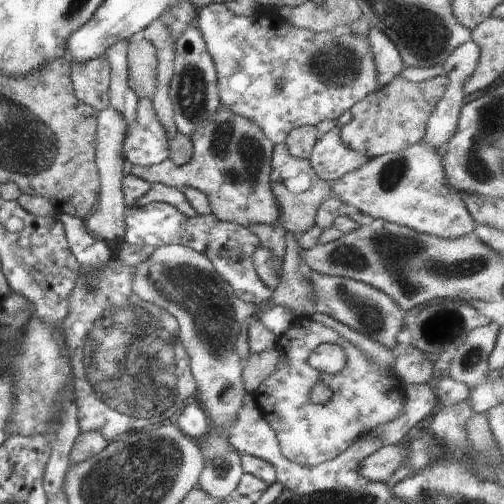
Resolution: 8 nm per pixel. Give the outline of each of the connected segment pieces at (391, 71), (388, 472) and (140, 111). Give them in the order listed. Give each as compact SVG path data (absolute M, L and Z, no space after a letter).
M370 26L367 40L375 58L378 84L382 88L404 74L405 64L396 45L378 27Z
M406 441L384 445L361 462L359 473L371 481L386 483L386 480L406 462L407 458Z
M138 99L134 124L127 130L123 155L128 164L152 166L169 158L169 140L151 100Z

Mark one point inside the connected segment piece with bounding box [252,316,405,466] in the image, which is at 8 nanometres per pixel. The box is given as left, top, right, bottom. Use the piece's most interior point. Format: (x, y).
(364, 396)

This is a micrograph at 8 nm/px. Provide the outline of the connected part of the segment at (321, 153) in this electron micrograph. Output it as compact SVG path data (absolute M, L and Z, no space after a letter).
M336 126L317 140L309 158L314 172L329 183L356 170L368 160L342 142L340 131L341 128Z

